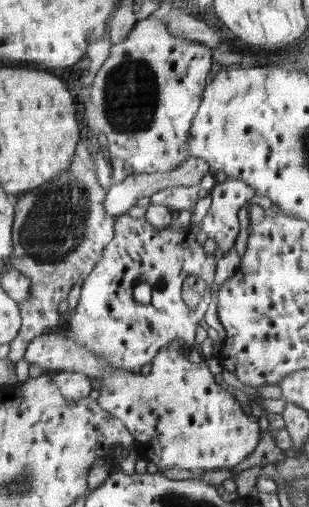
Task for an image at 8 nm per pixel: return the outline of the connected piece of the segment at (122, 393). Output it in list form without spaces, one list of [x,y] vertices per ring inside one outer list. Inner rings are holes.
[[[47,332],[28,345],[24,360],[37,364],[44,373],[65,371],[98,379],[104,385],[99,403],[133,432],[138,456],[154,463],[162,472],[173,468],[230,469],[256,450],[264,430],[265,417],[250,415],[238,398],[219,386],[219,376],[210,372],[206,360],[190,362],[181,342],[162,349],[147,376],[116,370],[114,363],[100,360],[73,336]]]

